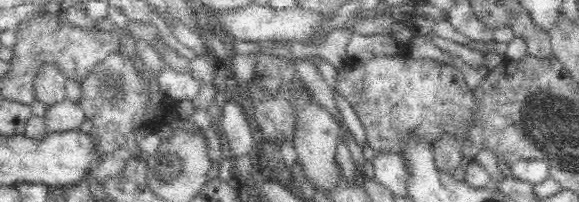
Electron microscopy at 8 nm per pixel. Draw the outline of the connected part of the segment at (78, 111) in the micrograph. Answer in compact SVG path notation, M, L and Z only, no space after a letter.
M66 98L60 104L47 108L43 117L49 134L52 134L78 131L86 116L79 105Z

